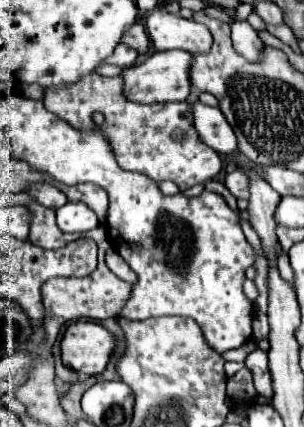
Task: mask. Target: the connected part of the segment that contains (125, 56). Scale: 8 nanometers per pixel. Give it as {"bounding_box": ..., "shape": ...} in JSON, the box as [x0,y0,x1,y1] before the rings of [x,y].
{"bounding_box":[106,44,138,68],"shape":[[[118,44],[114,54],[110,56],[110,60],[106,60],[106,62],[114,64],[114,66],[120,66],[120,68],[128,68],[128,66],[134,66],[136,60],[138,60],[138,52],[134,48]]]}

